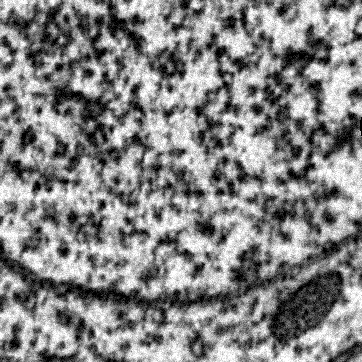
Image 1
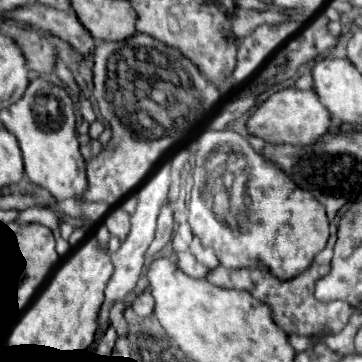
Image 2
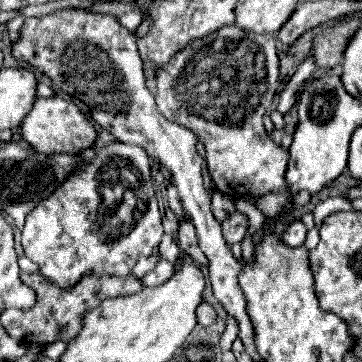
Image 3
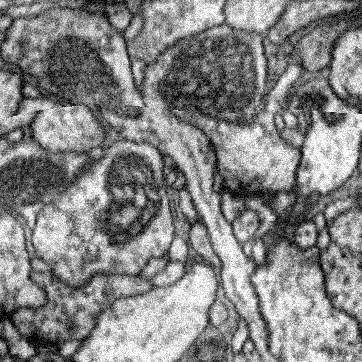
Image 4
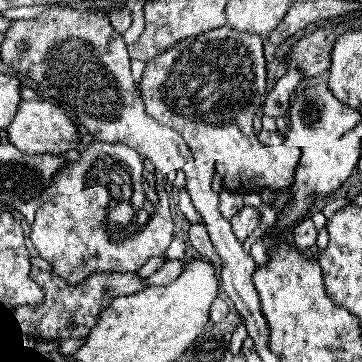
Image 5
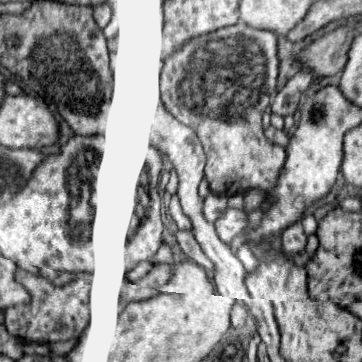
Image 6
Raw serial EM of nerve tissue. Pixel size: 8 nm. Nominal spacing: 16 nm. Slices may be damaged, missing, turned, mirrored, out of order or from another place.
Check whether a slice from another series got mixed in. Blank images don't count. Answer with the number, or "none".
1

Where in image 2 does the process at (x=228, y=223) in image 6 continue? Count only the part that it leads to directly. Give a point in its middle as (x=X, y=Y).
(x=117, y=223)

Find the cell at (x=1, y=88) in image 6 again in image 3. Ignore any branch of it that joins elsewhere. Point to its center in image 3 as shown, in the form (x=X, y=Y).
(x=2, y=104)

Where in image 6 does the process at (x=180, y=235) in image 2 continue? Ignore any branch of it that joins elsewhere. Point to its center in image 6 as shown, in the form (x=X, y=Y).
(x=165, y=253)

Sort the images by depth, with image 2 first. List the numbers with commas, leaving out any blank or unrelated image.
2, 3, 4, 5, 6

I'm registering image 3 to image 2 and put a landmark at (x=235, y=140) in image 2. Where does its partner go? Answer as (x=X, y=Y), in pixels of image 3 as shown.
(x=110, y=153)

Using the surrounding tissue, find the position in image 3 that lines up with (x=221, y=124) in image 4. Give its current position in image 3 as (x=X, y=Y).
(x=210, y=125)

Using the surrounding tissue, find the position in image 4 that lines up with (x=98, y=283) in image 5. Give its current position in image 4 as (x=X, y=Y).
(x=98, y=285)

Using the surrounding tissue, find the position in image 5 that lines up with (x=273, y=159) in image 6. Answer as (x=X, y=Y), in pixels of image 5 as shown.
(x=288, y=156)

